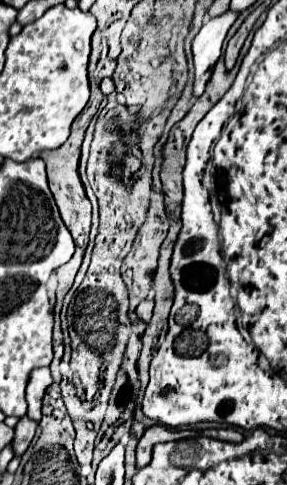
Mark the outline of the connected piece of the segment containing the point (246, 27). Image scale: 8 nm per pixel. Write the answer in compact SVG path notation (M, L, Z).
M253 13L249 19L245 19L245 21L243 21L243 25L237 29L237 33L229 39L227 49L225 49L225 67L227 67L227 69L231 69L231 67L235 65L237 57L239 57L239 51L241 51L241 47L243 47L245 39L247 39L249 31L253 29L255 21L257 21L257 19L255 19L255 13Z

